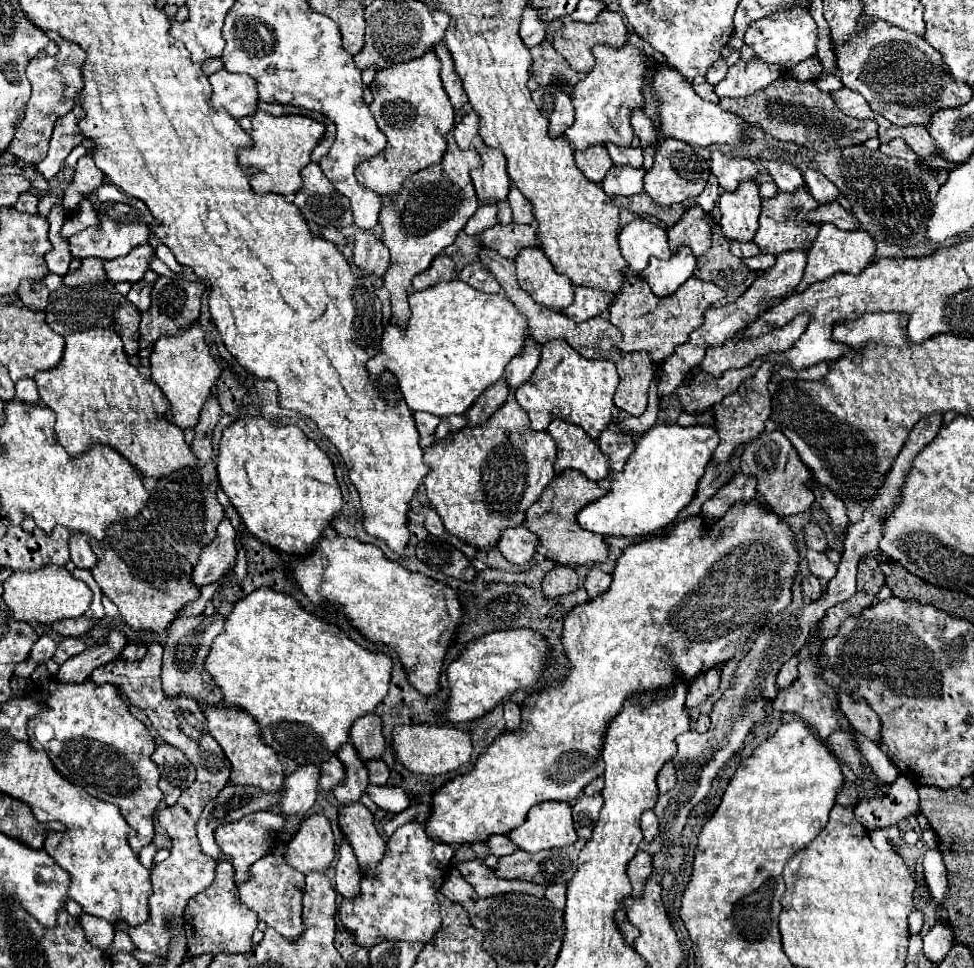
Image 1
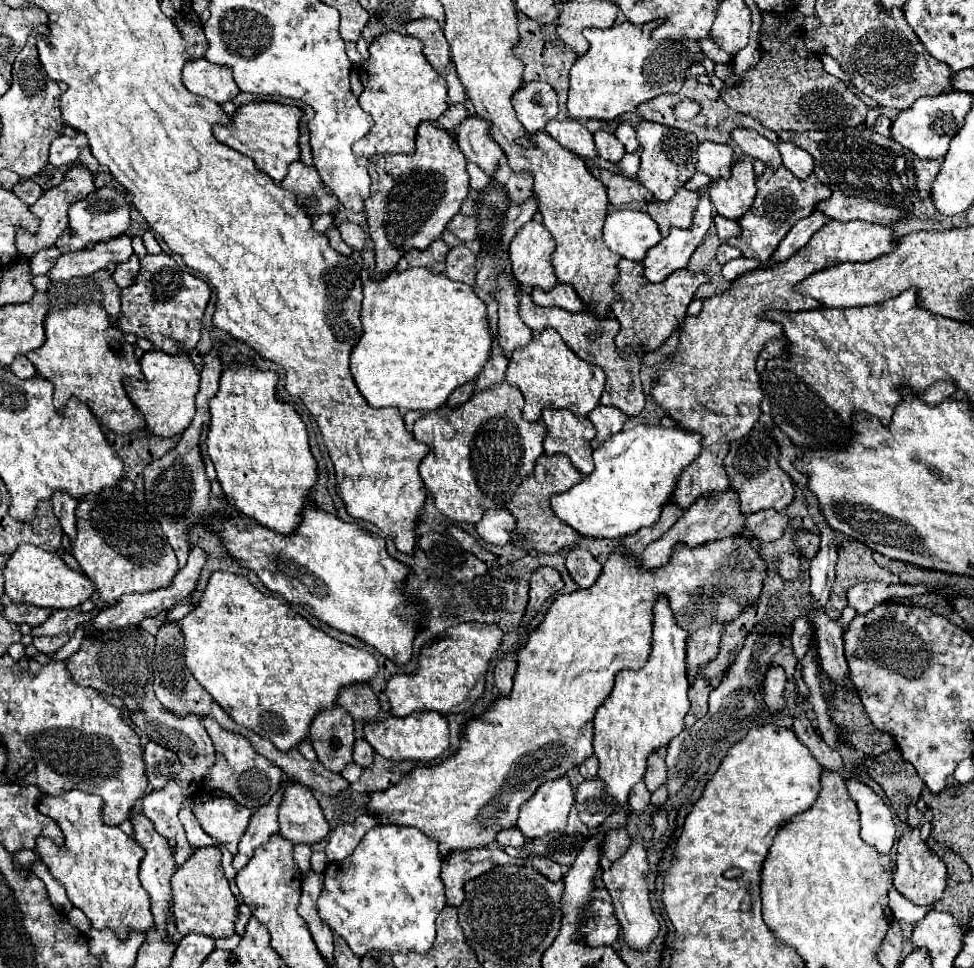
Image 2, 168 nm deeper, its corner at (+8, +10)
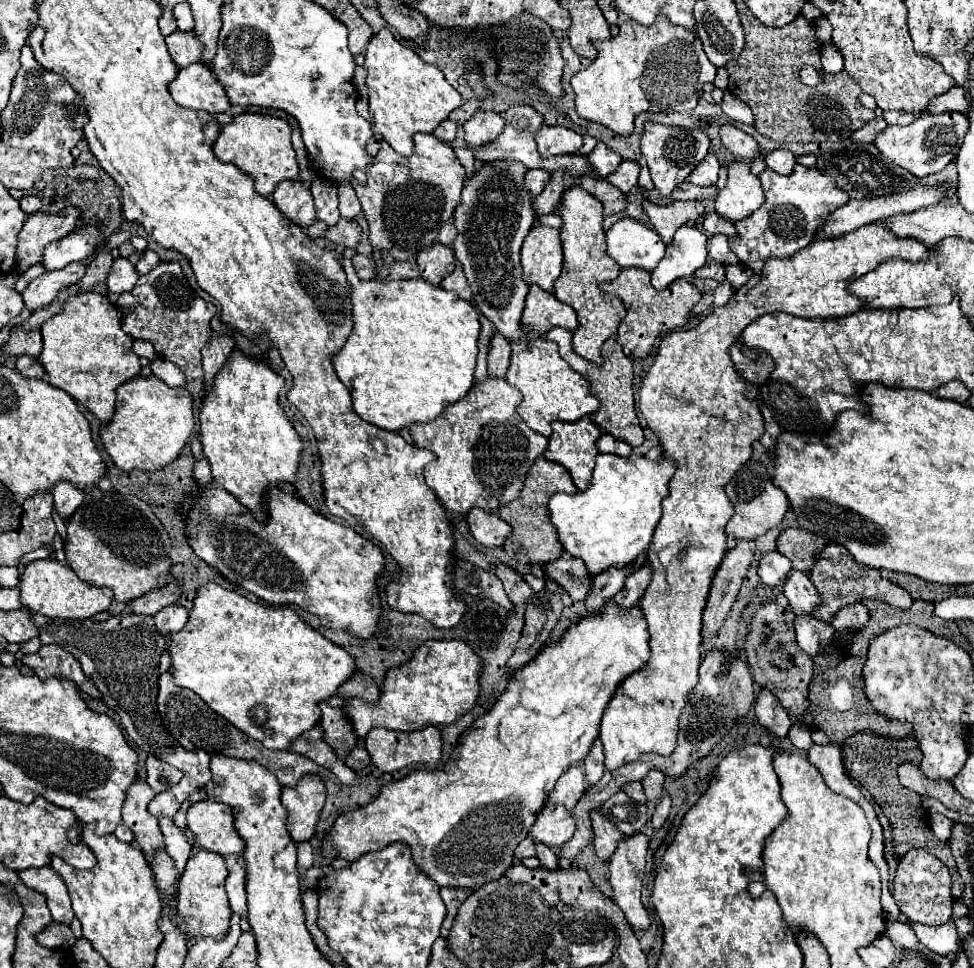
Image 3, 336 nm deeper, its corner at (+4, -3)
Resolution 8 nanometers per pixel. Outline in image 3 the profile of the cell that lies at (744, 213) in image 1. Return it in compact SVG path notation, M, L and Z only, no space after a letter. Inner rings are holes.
M743 161L729 163L729 179L725 189L715 195L715 211L729 221L741 221L757 211L765 201L759 177L749 171Z

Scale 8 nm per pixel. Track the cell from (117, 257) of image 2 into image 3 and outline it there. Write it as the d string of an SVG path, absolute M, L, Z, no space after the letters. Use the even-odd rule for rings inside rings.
M71 263L61 271L51 271L51 273L43 273L37 279L33 279L27 289L21 293L25 309L29 311L37 311L47 307L59 293L59 289L79 283L81 277L85 275L85 265L83 263Z

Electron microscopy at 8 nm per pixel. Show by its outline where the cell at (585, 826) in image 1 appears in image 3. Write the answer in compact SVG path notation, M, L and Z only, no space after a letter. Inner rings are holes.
M617 791L615 795L611 795L601 805L601 809L603 809L603 815L611 823L615 823L623 835L639 833L645 827L645 823L649 821L647 803L635 805L635 801L631 801L631 797L627 797L623 791Z

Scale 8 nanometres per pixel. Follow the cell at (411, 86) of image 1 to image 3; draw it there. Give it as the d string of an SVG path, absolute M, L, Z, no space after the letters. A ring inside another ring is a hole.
M381 29L367 45L365 63L369 113L373 125L373 139L385 139L403 157L413 151L413 133L433 133L435 127L449 117L451 111L463 105L461 95L445 81L443 73L425 63L411 47L399 43L389 29Z

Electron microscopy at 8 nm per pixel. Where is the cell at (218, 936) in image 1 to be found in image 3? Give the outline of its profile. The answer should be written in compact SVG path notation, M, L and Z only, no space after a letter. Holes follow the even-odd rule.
M197 851L189 861L179 881L179 913L183 917L183 927L195 937L223 937L229 931L231 909L225 893L225 879L227 879L225 859L211 851Z

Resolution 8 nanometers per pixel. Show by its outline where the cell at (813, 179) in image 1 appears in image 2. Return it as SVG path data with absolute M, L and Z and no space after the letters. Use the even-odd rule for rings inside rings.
M783 142L783 144L779 144L779 152L781 152L781 158L783 158L783 166L789 168L795 176L807 178L807 176L813 174L815 160L805 150L797 148L791 142Z

